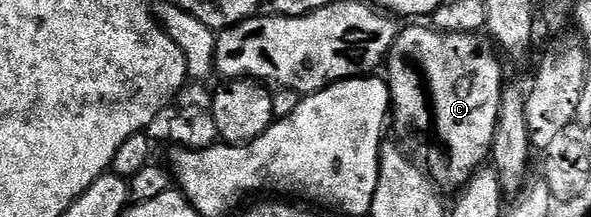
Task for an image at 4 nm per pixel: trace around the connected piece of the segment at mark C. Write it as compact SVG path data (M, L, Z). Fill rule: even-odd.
M410 24L407 26L410 26L407 30L406 27L399 29L398 38L390 49L390 57L384 63L384 70L387 70L385 73L388 75L390 100L392 103L392 130L394 126L395 132L398 133L396 135L397 141L421 163L435 186L441 188L443 191L454 189L454 191L457 191L459 188L465 186L475 171L485 163L482 161L487 161L490 158L490 146L494 143L494 133L496 132L496 124L498 123L500 100L502 99L502 87L504 85L502 70L504 71L504 62L496 53L495 47L485 37L478 34L444 34L440 30L435 30L433 25L430 24Z

